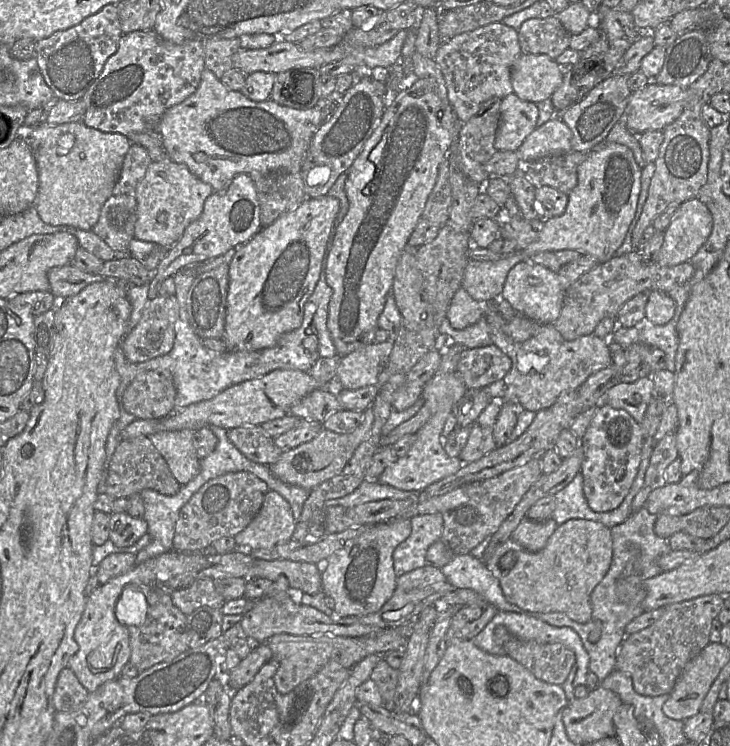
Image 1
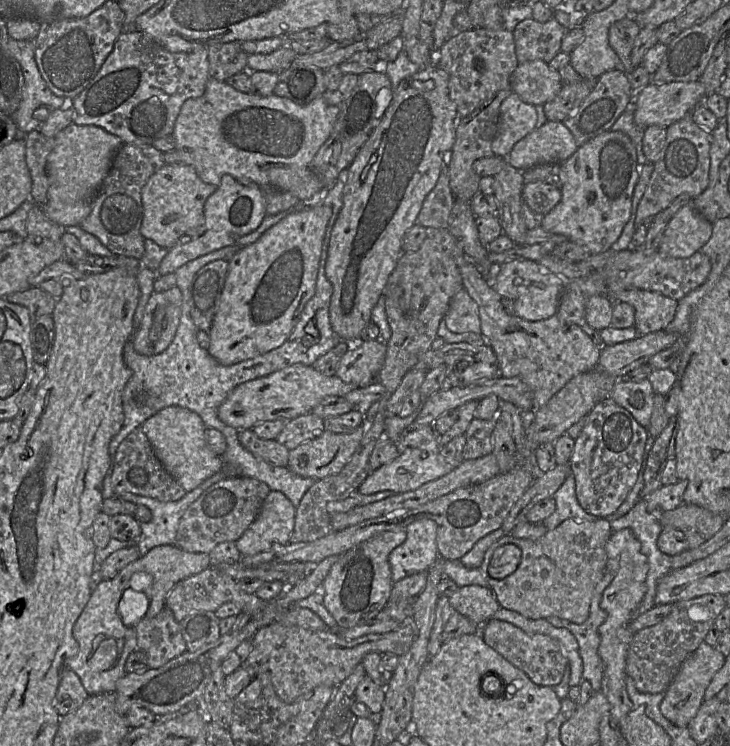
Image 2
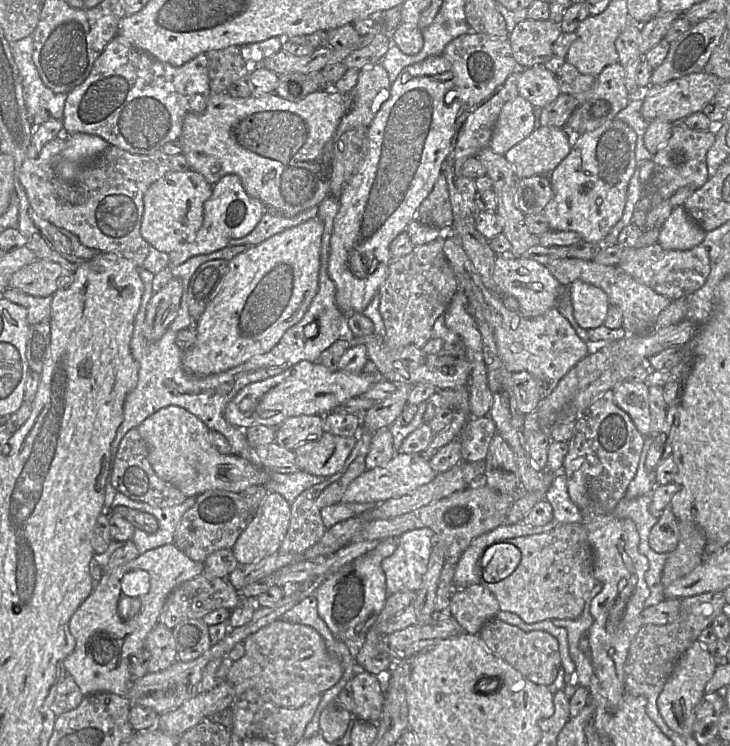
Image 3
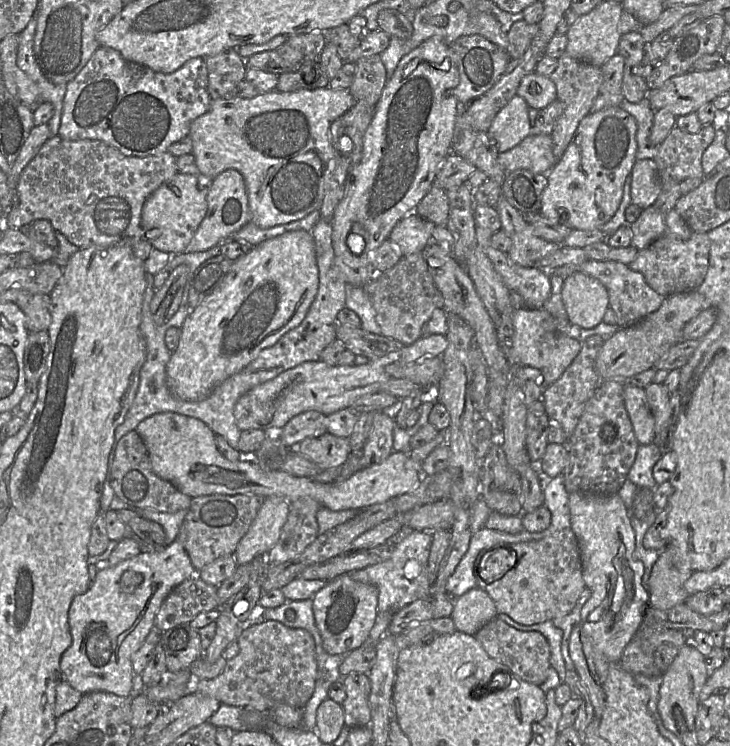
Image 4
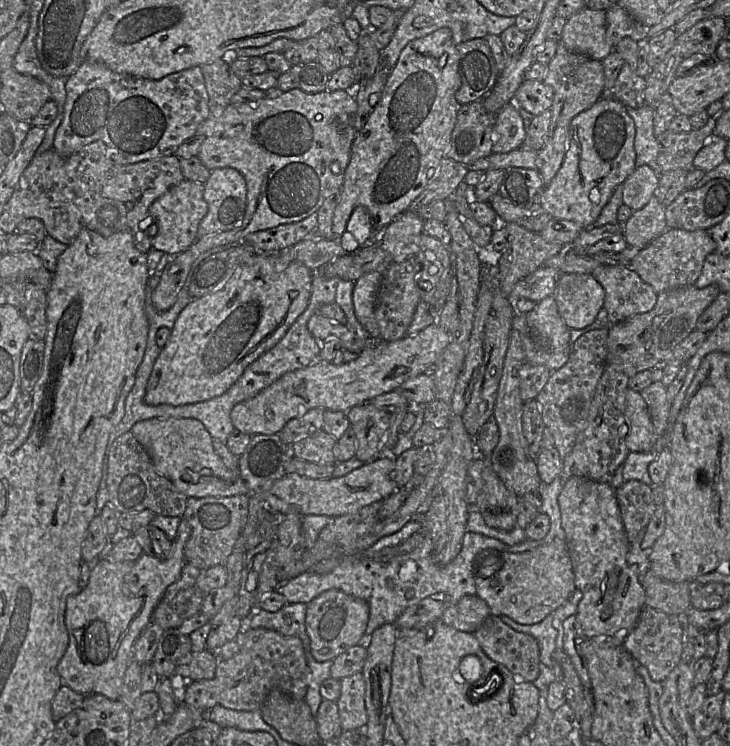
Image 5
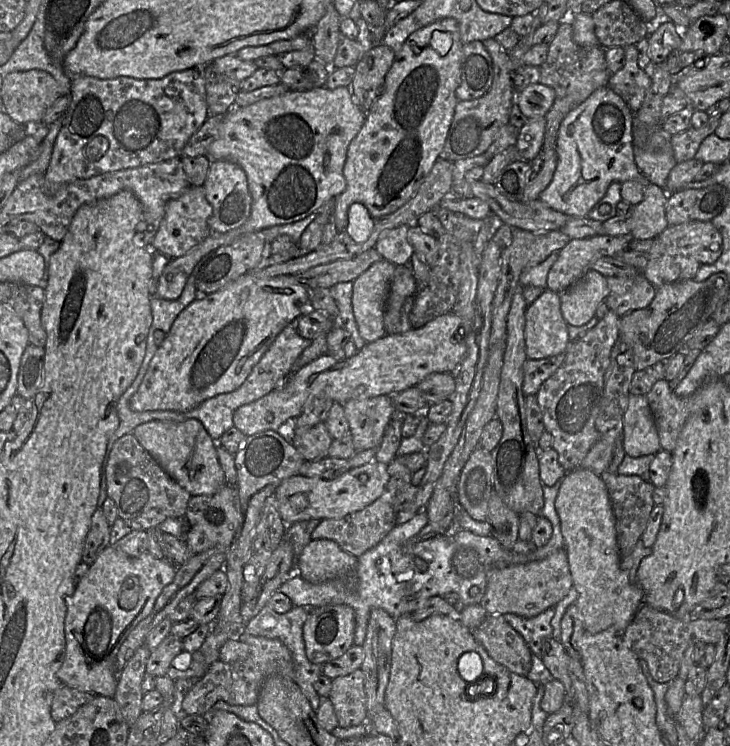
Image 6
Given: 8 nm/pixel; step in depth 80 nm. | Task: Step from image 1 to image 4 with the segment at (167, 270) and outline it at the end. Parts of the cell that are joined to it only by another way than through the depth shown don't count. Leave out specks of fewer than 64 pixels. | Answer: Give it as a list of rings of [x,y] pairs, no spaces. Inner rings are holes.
[[[234,169],[220,173],[210,181],[207,213],[184,252],[201,252],[229,240],[250,220],[248,194],[243,176]]]

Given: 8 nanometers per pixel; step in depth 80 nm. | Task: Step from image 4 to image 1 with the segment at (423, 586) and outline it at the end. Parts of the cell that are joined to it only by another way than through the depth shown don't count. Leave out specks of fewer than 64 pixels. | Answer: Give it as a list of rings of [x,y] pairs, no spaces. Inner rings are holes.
[[[440,513],[417,515],[411,518],[411,534],[393,552],[393,565],[398,577],[428,565],[428,548],[441,538],[443,516]]]

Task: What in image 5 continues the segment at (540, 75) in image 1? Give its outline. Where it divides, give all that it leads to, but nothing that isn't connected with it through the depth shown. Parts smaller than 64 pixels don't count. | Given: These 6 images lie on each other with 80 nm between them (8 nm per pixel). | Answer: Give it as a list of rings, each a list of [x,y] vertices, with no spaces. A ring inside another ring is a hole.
[[[524,80],[514,96],[514,102],[518,107],[535,116],[550,109],[553,101],[554,89],[537,80]]]

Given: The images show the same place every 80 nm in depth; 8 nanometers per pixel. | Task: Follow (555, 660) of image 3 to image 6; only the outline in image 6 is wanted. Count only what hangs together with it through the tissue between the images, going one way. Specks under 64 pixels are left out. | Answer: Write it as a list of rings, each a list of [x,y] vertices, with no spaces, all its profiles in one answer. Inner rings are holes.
[[[488,614],[473,632],[495,662],[517,675],[527,677],[532,666],[532,652],[503,615]]]

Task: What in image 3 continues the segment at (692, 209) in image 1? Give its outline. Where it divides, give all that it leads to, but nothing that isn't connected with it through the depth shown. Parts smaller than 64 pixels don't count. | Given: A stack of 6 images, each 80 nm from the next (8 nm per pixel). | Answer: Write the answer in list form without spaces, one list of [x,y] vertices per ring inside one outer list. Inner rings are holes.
[[[678,206],[660,229],[658,243],[666,250],[690,250],[703,243],[706,233]]]

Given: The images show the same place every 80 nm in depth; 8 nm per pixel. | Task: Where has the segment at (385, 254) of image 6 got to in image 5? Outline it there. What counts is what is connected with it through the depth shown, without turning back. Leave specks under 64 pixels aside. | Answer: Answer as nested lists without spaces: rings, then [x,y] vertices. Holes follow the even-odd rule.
[[[406,211],[395,218],[381,236],[381,246],[390,253],[394,263],[401,263],[420,251],[419,240],[424,220],[417,212]]]

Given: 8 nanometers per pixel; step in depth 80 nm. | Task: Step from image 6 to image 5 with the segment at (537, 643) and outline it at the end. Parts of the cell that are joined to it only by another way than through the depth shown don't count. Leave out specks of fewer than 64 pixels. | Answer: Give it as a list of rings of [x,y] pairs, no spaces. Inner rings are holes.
[[[553,613],[541,622],[532,625],[522,625],[508,616],[501,616],[502,621],[515,631],[534,637],[540,649],[540,662],[552,670],[552,654],[556,649],[557,630],[553,627]]]

